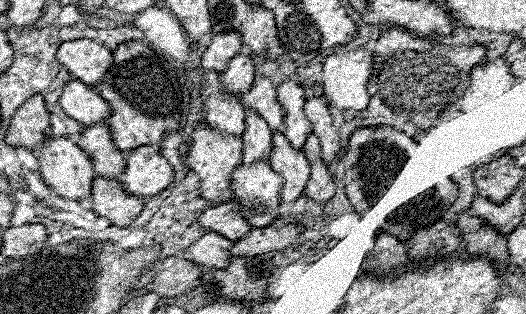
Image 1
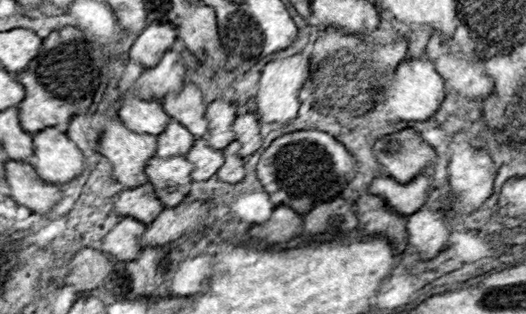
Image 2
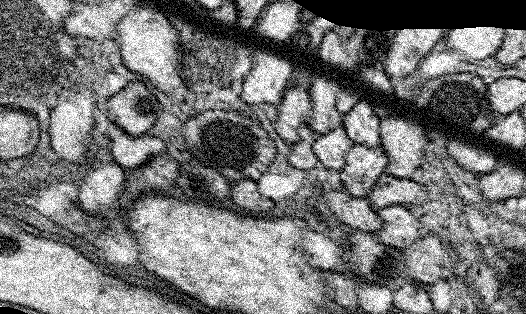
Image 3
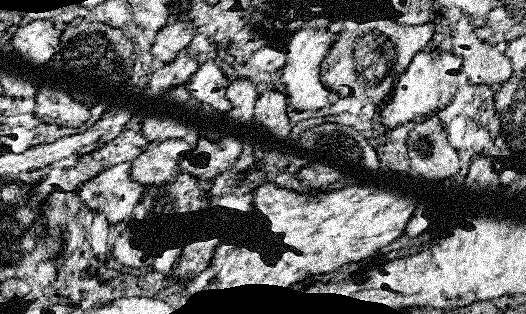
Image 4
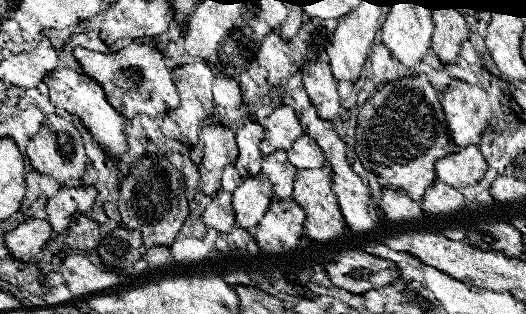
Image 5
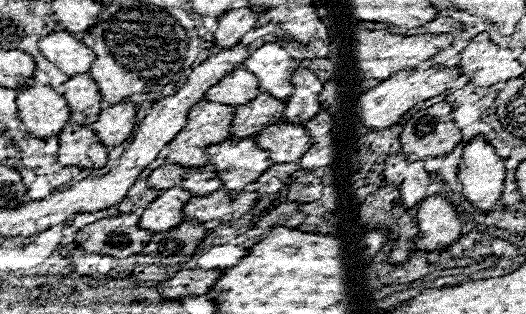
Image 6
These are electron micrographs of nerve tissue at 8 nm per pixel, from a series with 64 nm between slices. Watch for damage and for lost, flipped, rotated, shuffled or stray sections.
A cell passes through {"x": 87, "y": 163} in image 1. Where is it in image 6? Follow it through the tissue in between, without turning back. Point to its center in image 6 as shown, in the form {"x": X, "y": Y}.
{"x": 44, "y": 112}

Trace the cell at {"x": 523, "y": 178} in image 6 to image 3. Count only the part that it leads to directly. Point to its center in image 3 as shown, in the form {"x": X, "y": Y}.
{"x": 12, "y": 135}

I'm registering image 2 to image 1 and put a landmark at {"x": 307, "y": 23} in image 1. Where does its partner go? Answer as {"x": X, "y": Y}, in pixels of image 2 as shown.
{"x": 251, "y": 25}

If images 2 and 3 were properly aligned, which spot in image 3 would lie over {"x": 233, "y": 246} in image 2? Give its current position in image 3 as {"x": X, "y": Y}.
{"x": 282, "y": 217}

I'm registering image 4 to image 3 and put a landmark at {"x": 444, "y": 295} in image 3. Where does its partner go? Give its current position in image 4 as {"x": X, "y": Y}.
{"x": 100, "y": 234}

